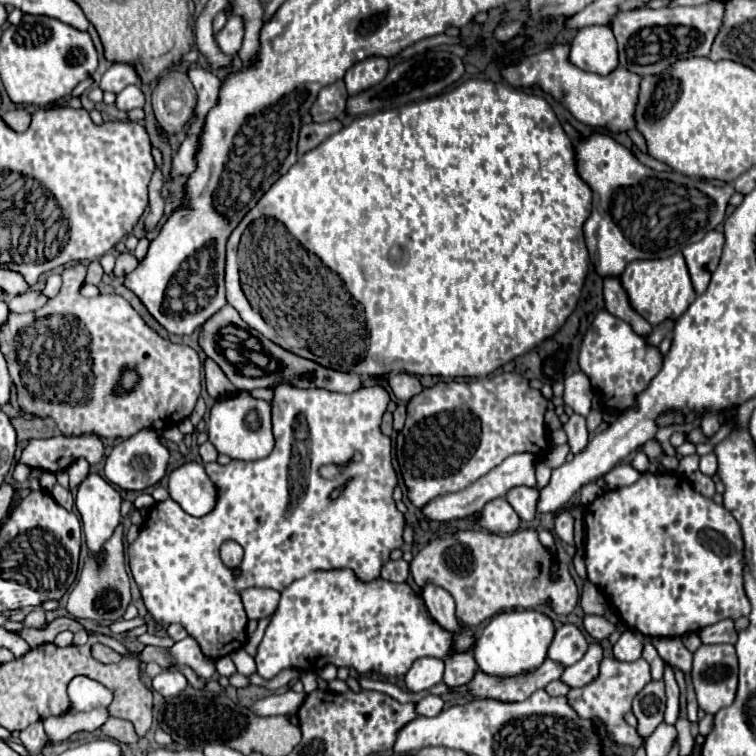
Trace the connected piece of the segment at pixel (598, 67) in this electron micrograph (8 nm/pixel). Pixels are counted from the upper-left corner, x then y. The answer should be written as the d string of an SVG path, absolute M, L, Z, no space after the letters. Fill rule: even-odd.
M586 26L570 44L570 62L580 70L610 74L618 68L618 50L610 26Z

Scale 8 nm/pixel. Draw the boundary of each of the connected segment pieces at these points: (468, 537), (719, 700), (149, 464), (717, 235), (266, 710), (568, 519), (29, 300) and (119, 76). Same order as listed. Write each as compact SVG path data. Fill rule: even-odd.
M534 528L518 530L516 534L492 534L478 530L460 530L432 540L410 562L414 582L424 586L432 582L448 590L456 600L456 618L464 626L480 622L514 608L550 606L556 614L570 614L578 604L578 588L568 572L568 566L540 544ZM558 566L558 578L552 578L552 568Z
M716 644L716 646L700 646L694 652L694 666L692 666L692 684L696 690L698 706L708 712L716 714L720 708L730 706L736 694L738 684L738 658L732 644Z
M140 430L128 440L122 440L118 446L112 448L110 456L106 458L106 480L116 484L122 490L146 490L160 482L168 468L168 448L160 444L154 430Z
M712 230L702 240L682 250L696 294L704 294L704 290L708 288L708 282L720 262L722 248L724 248L724 234L718 230Z
M288 690L284 694L274 694L274 696L268 696L268 698L262 698L262 700L256 700L250 710L256 714L256 716L276 716L276 714L296 714L300 704L304 702L306 694L298 694L294 690Z
M562 512L556 518L556 534L562 542L566 542L568 546L574 546L574 518L570 516L570 512Z
M28 290L16 298L12 298L8 302L8 308L10 312L16 312L16 314L24 314L24 312L32 312L32 310L38 310L46 304L46 296L40 294L40 292L34 292L34 290Z
M116 62L108 68L108 72L102 76L100 80L100 88L104 92L120 92L124 90L126 86L130 84L138 84L140 82L140 76L136 74L136 68L134 66L128 66L128 64L122 64L122 62Z

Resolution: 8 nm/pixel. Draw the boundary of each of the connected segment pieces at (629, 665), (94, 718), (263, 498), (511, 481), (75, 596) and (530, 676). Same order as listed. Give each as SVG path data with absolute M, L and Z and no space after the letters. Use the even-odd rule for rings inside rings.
M604 658L600 662L600 676L590 682L588 686L582 686L582 688L572 688L568 692L568 702L572 704L572 708L582 716L582 718L600 718L606 726L606 732L610 734L612 740L616 740L618 744L624 744L624 746L632 746L632 748L638 748L642 744L640 736L636 734L636 728L628 726L624 722L624 714L628 710L632 710L632 700L634 696L650 682L650 664L640 658L636 662L620 662L620 660L610 660L610 658Z
M100 706L88 712L68 712L56 718L44 720L44 730L54 742L62 742L72 738L78 732L96 732L104 726L104 722L110 718L108 708Z
M378 384L360 388L352 394L338 394L320 388L296 390L296 386L274 386L272 390L272 424L276 438L272 454L254 462L232 460L226 466L218 462L204 464L208 476L218 488L214 512L202 518L192 518L168 498L148 510L138 540L130 544L130 570L152 618L160 624L182 624L212 660L242 648L246 642L248 620L238 596L242 588L268 586L284 590L288 584L310 572L342 568L352 568L362 582L372 582L380 576L382 562L388 562L390 550L404 546L402 528L406 522L392 500L397 476L392 468L390 438L380 432L380 422L390 402L388 392ZM354 452L362 454L358 462L352 460ZM324 464L336 464L342 468L336 480L324 480L318 474ZM340 484L346 484L346 490L332 502L328 496ZM228 540L234 540L244 548L240 578L232 578L230 570L220 560L220 546Z
M514 454L510 458L506 458L500 466L496 466L494 470L490 470L484 478L476 480L470 488L462 490L462 492L454 492L454 494L444 494L440 498L434 498L432 502L428 502L422 508L422 516L430 522L450 522L450 520L458 520L458 518L468 518L474 512L482 510L486 502L500 498L504 494L508 494L508 490L516 488L516 486L528 486L534 488L536 486L536 478L534 478L534 468L536 468L536 460L532 454Z
M122 524L116 528L114 536L106 542L104 564L98 564L94 558L88 558L76 588L68 596L68 612L76 620L94 620L104 626L110 626L124 618L124 612L130 604L130 578L124 566L124 544L122 544Z
M546 658L540 668L520 674L520 676L512 676L512 678L492 678L478 670L474 680L468 686L458 688L458 692L468 690L478 698L520 702L520 700L526 700L532 692L544 688L548 682L558 680L562 672L564 672L564 666L560 666L558 662L552 662L550 658Z

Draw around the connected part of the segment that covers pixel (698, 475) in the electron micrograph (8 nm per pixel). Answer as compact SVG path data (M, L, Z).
M694 472L694 474L690 476L690 480L692 480L692 486L694 486L696 492L700 492L700 494L704 494L704 496L708 496L708 498L714 496L714 482L712 482L710 476L706 476L706 474L702 474L702 472Z

